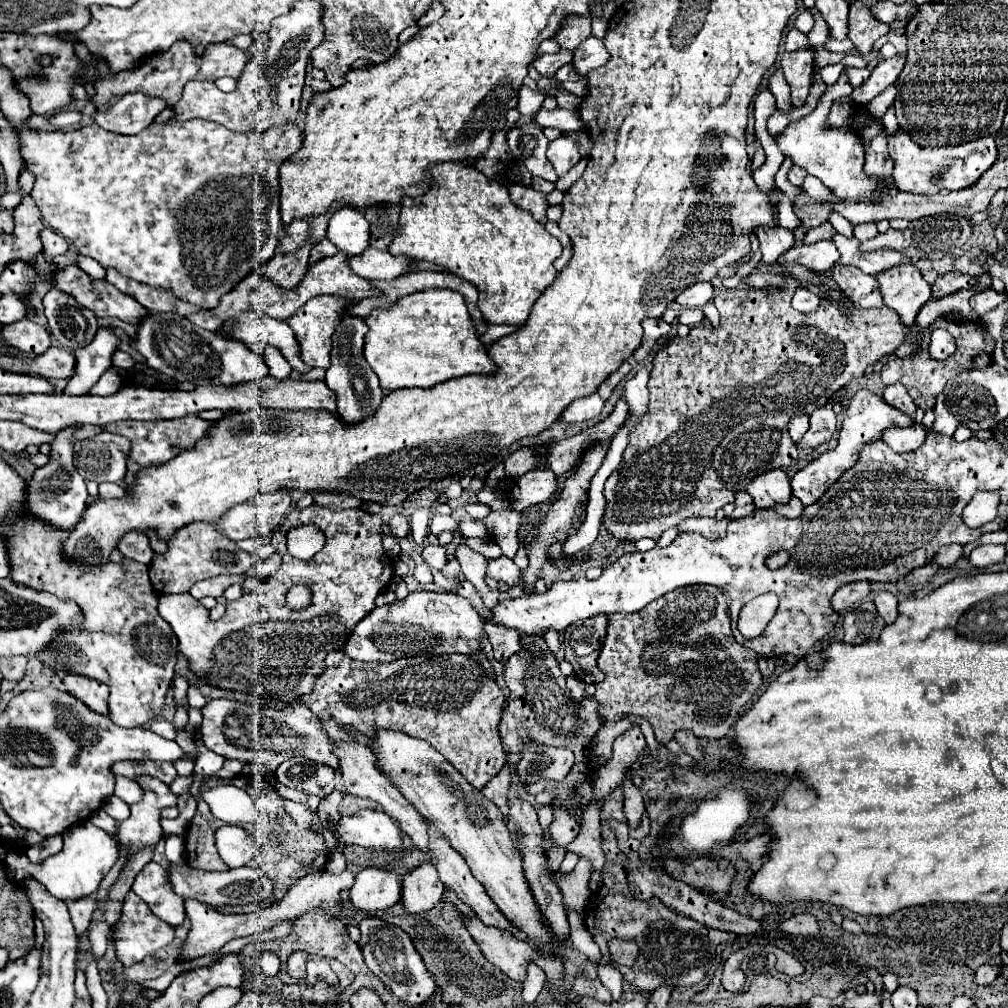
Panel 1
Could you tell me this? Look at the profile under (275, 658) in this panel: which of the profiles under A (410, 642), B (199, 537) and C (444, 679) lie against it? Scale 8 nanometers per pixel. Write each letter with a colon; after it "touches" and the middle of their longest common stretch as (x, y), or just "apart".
A: touches (354, 626)
B: touches (173, 593)
C: touches (319, 672)

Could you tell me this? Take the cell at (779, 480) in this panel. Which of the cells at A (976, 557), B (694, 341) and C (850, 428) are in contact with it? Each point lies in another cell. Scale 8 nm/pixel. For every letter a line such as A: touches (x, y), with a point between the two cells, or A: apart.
A: apart
B: touches (760, 473)
C: touches (790, 488)

